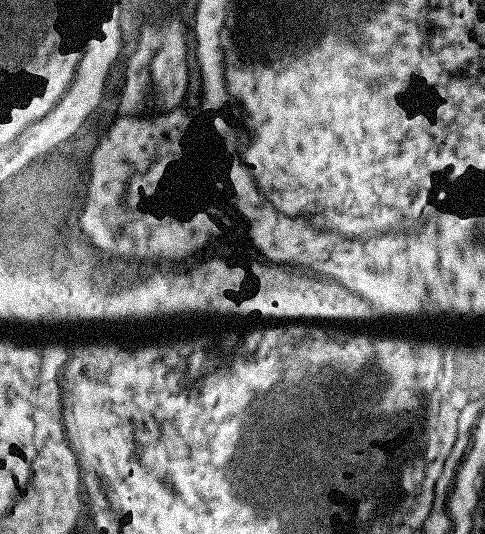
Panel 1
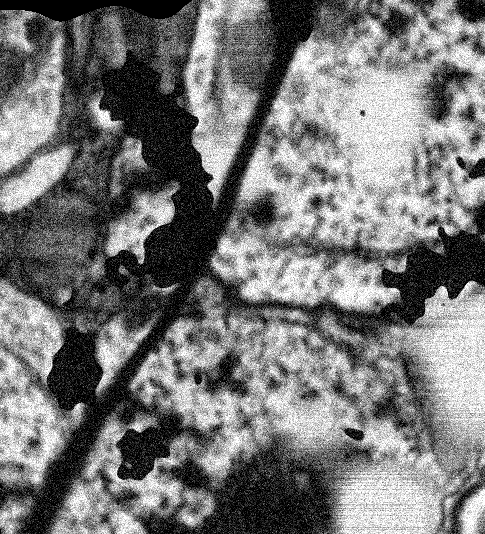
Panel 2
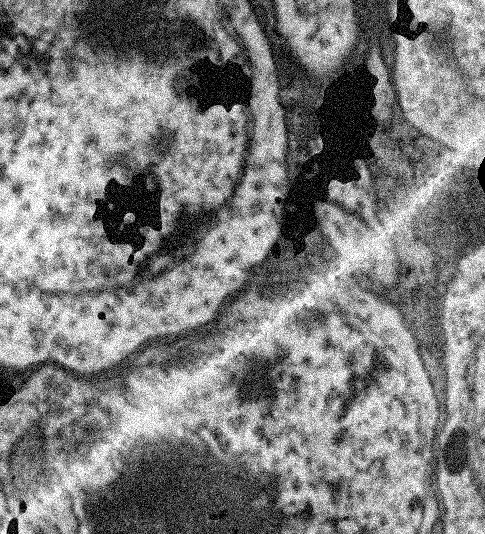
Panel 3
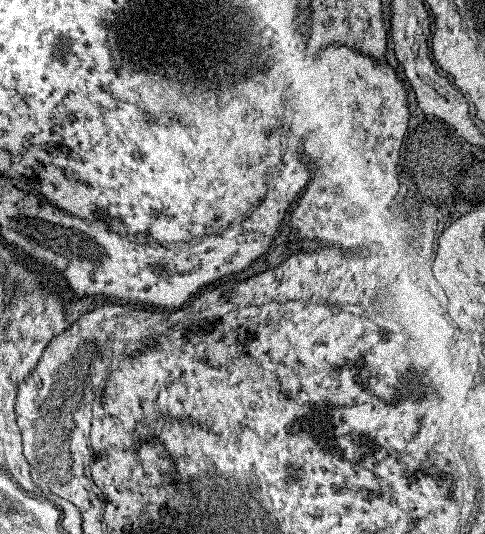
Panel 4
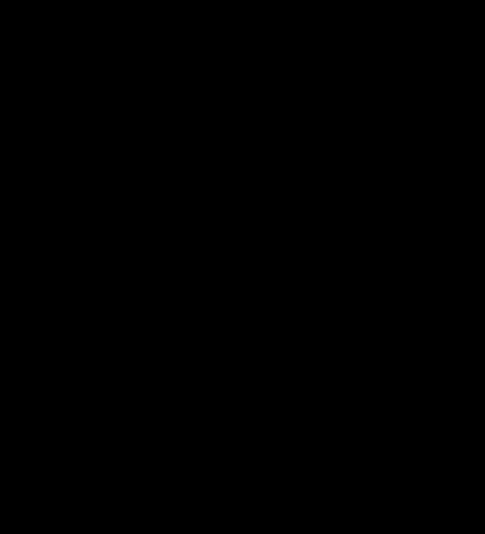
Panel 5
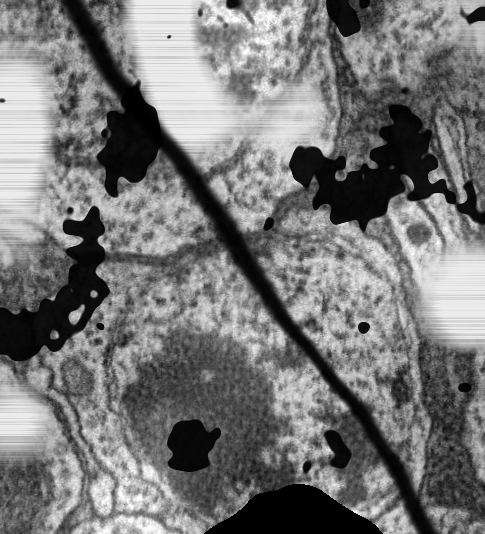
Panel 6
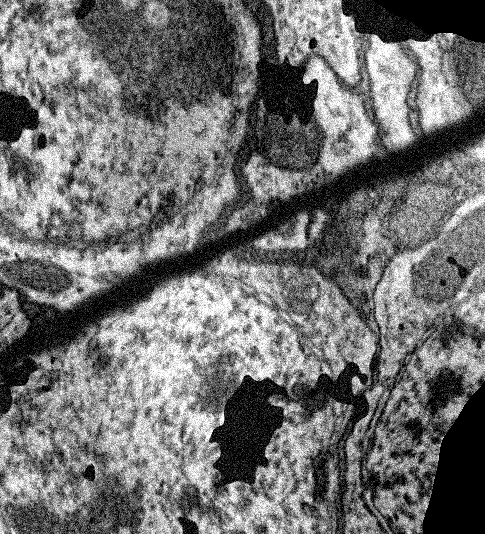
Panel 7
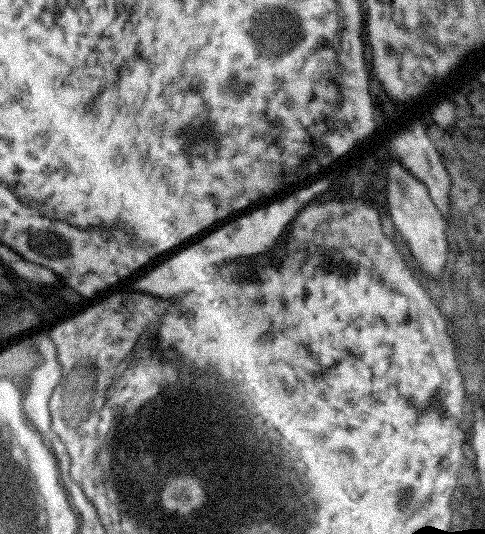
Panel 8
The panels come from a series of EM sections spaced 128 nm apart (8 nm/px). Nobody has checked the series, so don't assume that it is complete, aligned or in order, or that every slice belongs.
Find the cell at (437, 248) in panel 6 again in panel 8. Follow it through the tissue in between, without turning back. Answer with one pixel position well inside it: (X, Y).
(409, 202)

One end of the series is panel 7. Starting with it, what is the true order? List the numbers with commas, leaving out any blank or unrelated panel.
7, 4, 1, 2, 3, 8, 6

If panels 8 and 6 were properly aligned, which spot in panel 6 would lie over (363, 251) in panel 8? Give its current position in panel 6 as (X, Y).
(346, 237)

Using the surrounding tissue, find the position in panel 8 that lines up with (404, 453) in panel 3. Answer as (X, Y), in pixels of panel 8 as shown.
(432, 410)

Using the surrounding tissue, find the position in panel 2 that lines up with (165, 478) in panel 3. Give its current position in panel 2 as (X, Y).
(322, 468)

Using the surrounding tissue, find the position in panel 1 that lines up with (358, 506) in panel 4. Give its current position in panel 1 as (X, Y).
(171, 456)

